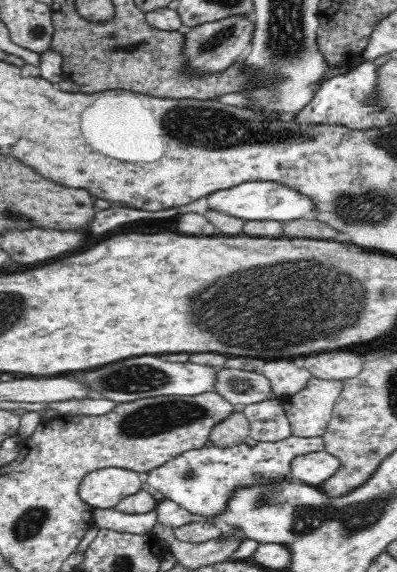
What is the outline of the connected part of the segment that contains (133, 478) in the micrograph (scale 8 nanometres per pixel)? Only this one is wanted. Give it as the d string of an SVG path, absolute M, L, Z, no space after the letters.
M108 467L86 475L79 494L82 502L94 509L111 509L142 489L146 489L146 481L141 481L138 472Z

